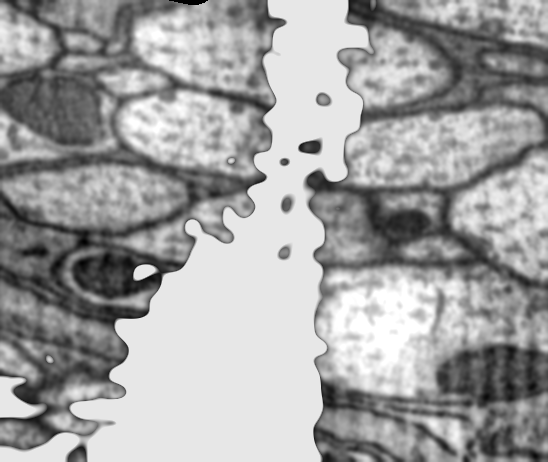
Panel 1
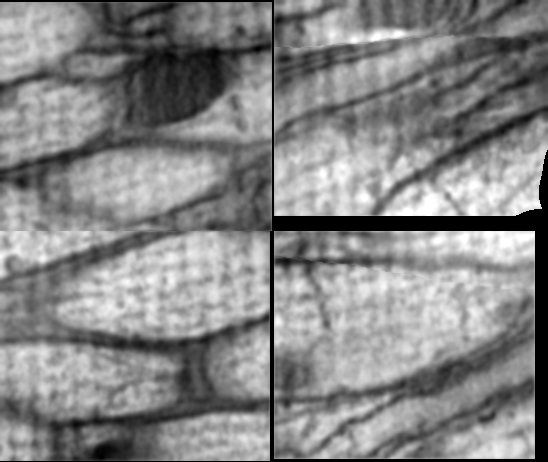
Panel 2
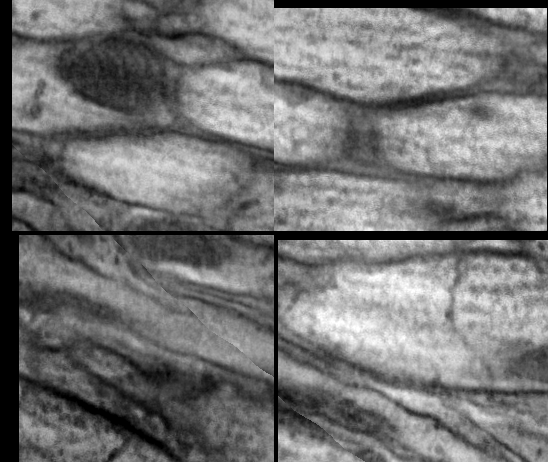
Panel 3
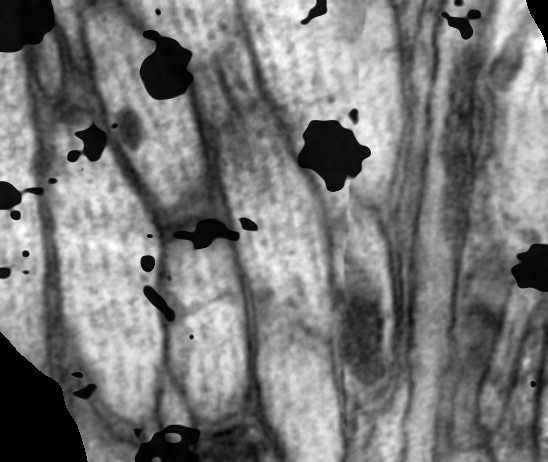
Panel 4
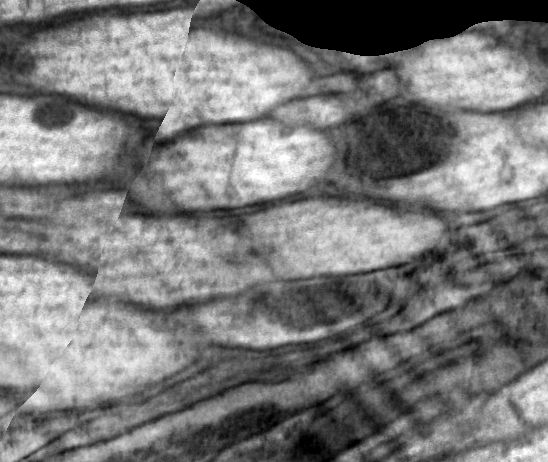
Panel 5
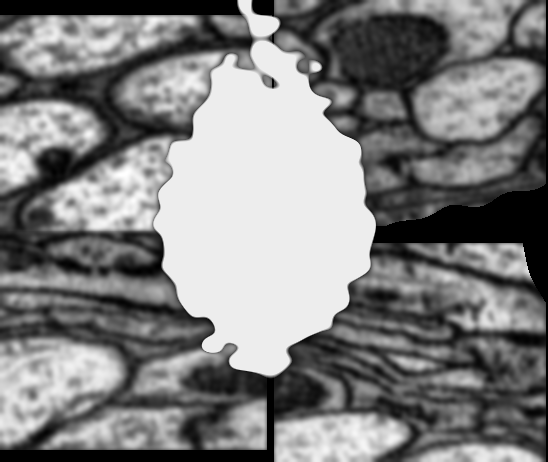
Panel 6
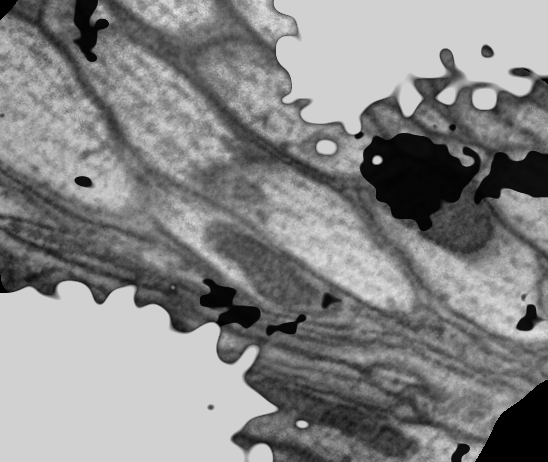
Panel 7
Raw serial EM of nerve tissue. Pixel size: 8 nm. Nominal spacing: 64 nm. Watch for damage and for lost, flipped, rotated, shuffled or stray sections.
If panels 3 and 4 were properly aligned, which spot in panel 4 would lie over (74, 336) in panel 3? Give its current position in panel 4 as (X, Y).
(475, 448)

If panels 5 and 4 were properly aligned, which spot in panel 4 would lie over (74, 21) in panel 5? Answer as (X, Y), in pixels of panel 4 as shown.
(43, 172)

